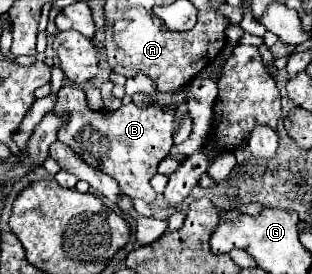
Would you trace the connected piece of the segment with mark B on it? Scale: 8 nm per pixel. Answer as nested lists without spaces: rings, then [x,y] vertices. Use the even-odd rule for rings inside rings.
[[[69,83],[57,93],[57,103],[51,111],[59,117],[67,117],[67,123],[57,131],[57,139],[77,151],[83,161],[111,175],[119,183],[119,189],[131,199],[151,203],[157,197],[149,181],[157,173],[159,161],[167,157],[173,147],[173,127],[177,123],[175,109],[165,109],[163,105],[137,107],[129,103],[116,111],[93,111],[87,105],[85,91]]]

